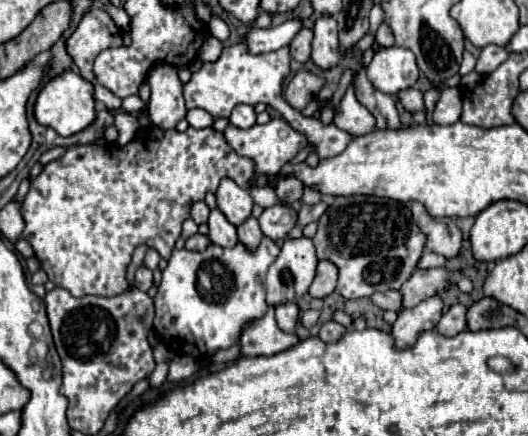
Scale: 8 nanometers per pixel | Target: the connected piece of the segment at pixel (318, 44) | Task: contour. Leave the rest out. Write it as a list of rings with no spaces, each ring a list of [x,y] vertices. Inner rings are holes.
[[[322,16],[314,24],[314,40],[312,40],[312,62],[322,68],[330,70],[340,64],[340,40],[338,28],[332,16]]]

